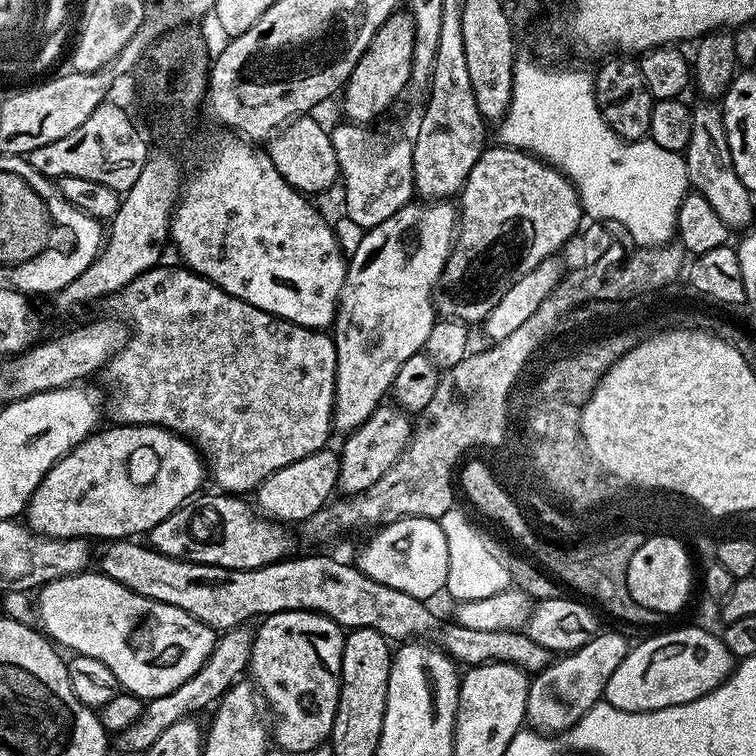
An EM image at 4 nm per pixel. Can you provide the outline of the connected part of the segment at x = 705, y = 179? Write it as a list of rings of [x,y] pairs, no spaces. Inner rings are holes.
[[[700,102],[704,104],[691,105],[692,118],[690,120],[690,142],[682,155],[688,171],[688,183],[710,206],[718,213],[718,218],[726,222],[729,230],[744,230],[749,227],[752,220],[753,193],[738,178],[734,170],[734,158],[730,158],[730,142],[726,142],[726,126],[724,114],[715,103]]]

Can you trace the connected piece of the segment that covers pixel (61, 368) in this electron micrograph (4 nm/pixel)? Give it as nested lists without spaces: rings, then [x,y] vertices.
[[[119,319],[96,320],[66,332],[57,340],[37,343],[27,351],[17,355],[11,362],[12,370],[8,374],[8,396],[21,400],[35,392],[48,392],[52,388],[66,388],[77,382],[87,381],[101,371],[108,359],[124,349],[130,335],[129,329]]]

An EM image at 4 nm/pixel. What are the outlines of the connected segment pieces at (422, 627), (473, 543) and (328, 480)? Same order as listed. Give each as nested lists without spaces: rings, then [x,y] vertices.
[[[132,538],[107,541],[101,547],[104,549],[98,552],[99,571],[114,578],[114,582],[134,590],[134,594],[142,594],[146,598],[170,606],[178,606],[178,610],[186,610],[186,614],[198,618],[198,622],[217,630],[237,628],[240,625],[247,625],[252,622],[250,621],[252,619],[255,621],[257,618],[273,616],[279,612],[317,612],[323,616],[328,616],[345,630],[353,628],[378,630],[378,634],[382,634],[390,642],[412,642],[417,638],[427,638],[439,645],[453,660],[464,666],[489,664],[491,660],[497,660],[498,662],[510,662],[514,666],[523,668],[529,674],[535,674],[541,672],[554,659],[553,652],[548,650],[546,646],[538,646],[538,642],[534,642],[534,638],[530,638],[523,630],[514,632],[508,630],[466,630],[455,622],[443,624],[428,609],[429,605],[425,601],[414,598],[410,594],[402,594],[402,590],[382,586],[382,582],[374,582],[374,578],[361,572],[355,563],[343,564],[342,561],[335,560],[332,556],[293,555],[291,558],[285,558],[261,568],[234,570],[222,566],[195,564],[189,560],[175,560],[166,554],[157,552],[151,546],[141,544]]]
[[[460,506],[446,510],[446,514],[440,516],[439,522],[442,534],[446,534],[446,546],[450,554],[446,592],[453,596],[453,601],[490,598],[490,594],[498,594],[509,588],[510,581],[505,567],[498,562],[490,550],[489,541],[468,521],[467,514]]]
[[[321,450],[310,454],[306,458],[298,458],[298,462],[290,462],[290,466],[282,466],[282,470],[278,470],[274,474],[270,474],[270,478],[266,478],[254,490],[254,504],[257,509],[267,519],[277,521],[285,526],[292,526],[292,523],[303,522],[317,512],[319,508],[324,507],[333,499],[334,493],[337,491],[336,483],[340,477],[340,457],[335,451]]]

